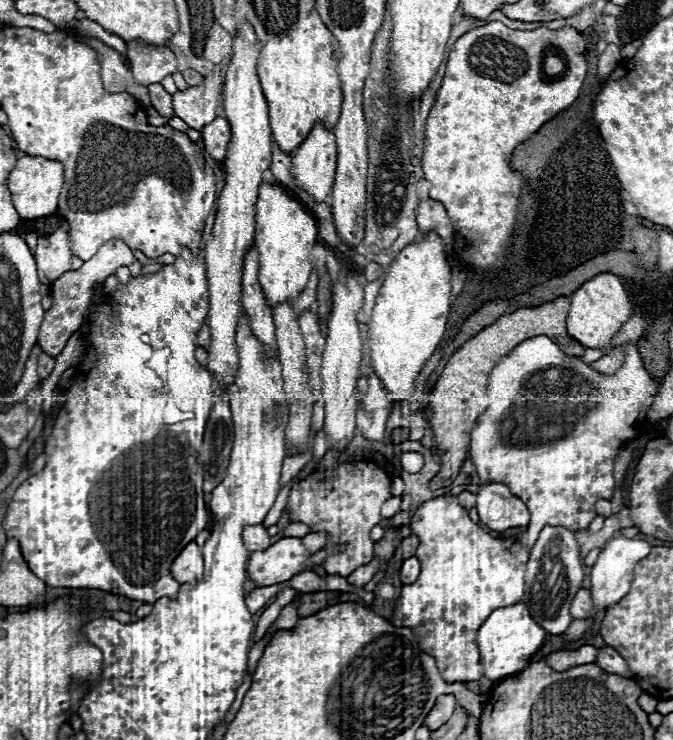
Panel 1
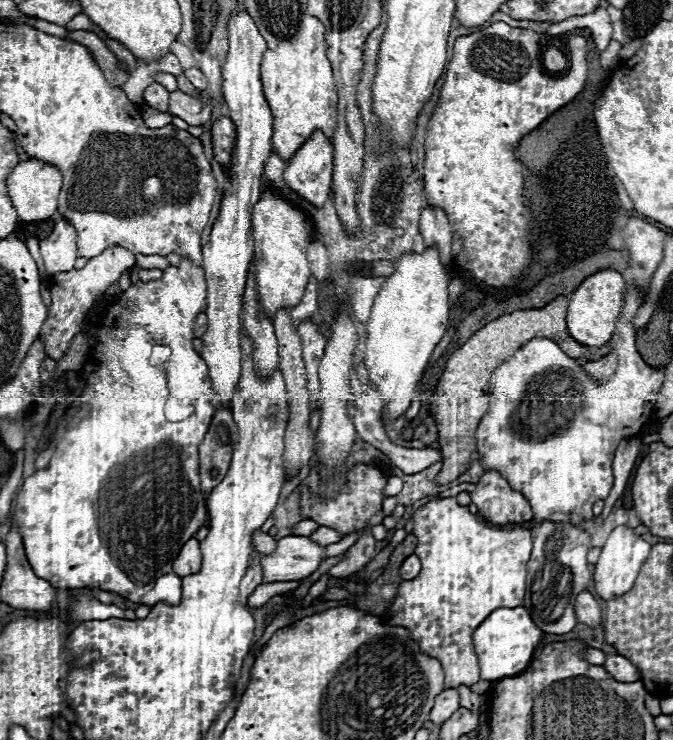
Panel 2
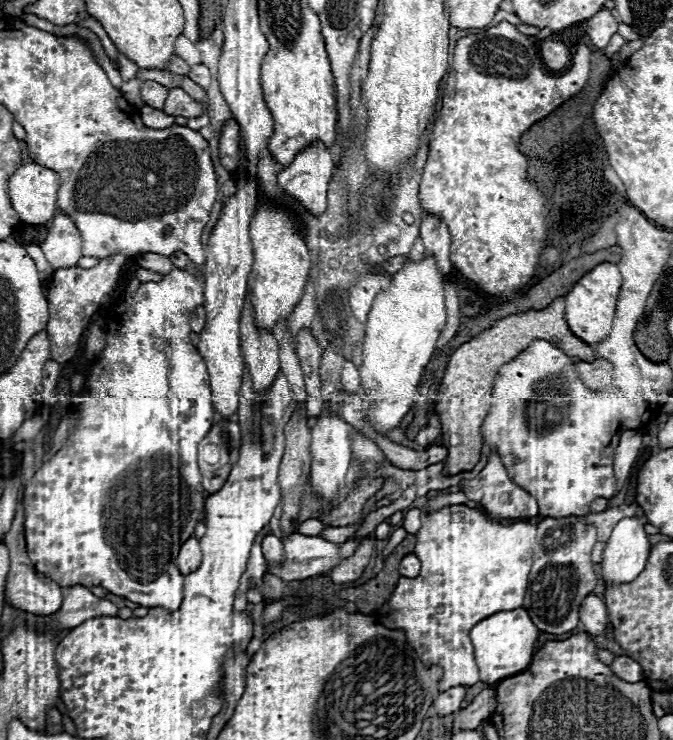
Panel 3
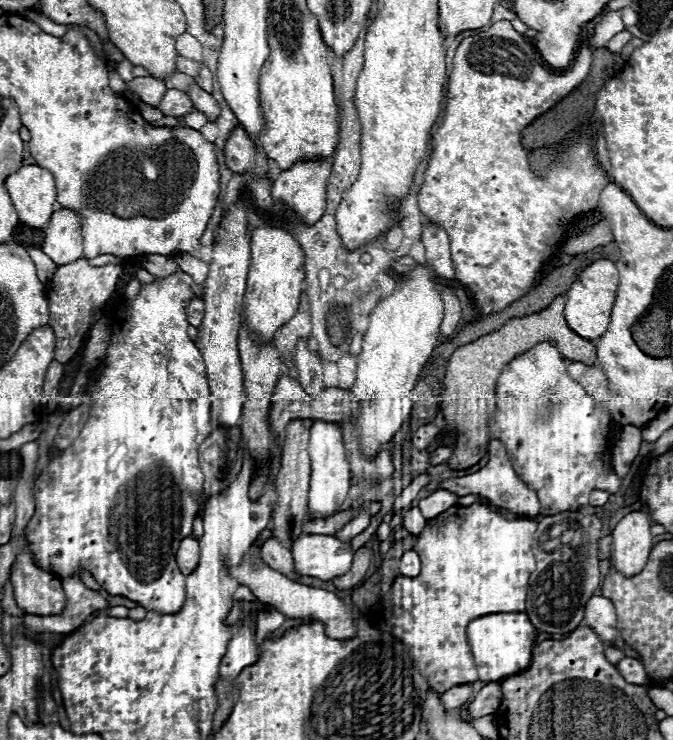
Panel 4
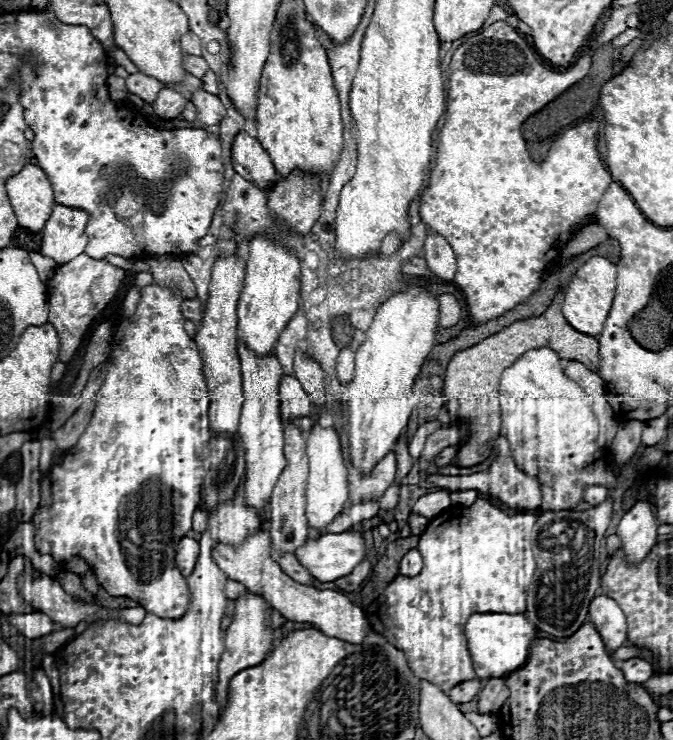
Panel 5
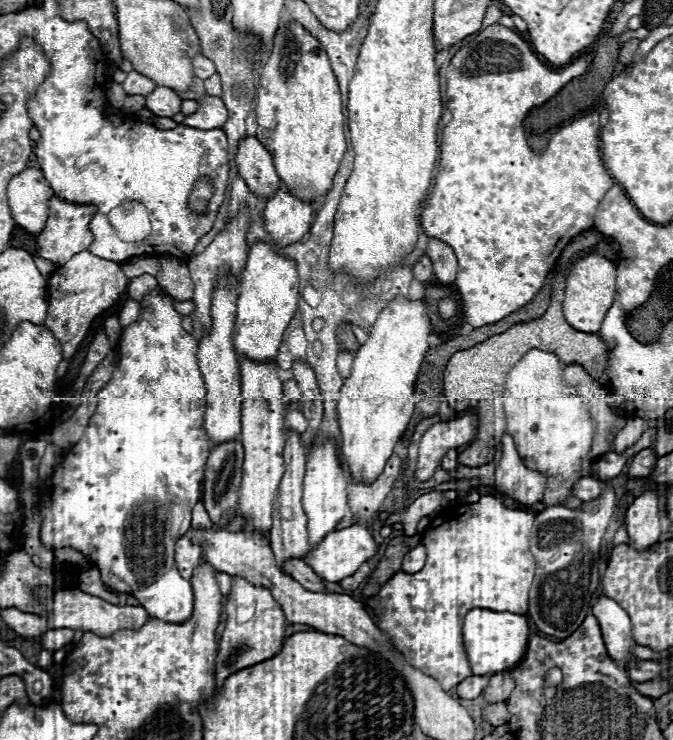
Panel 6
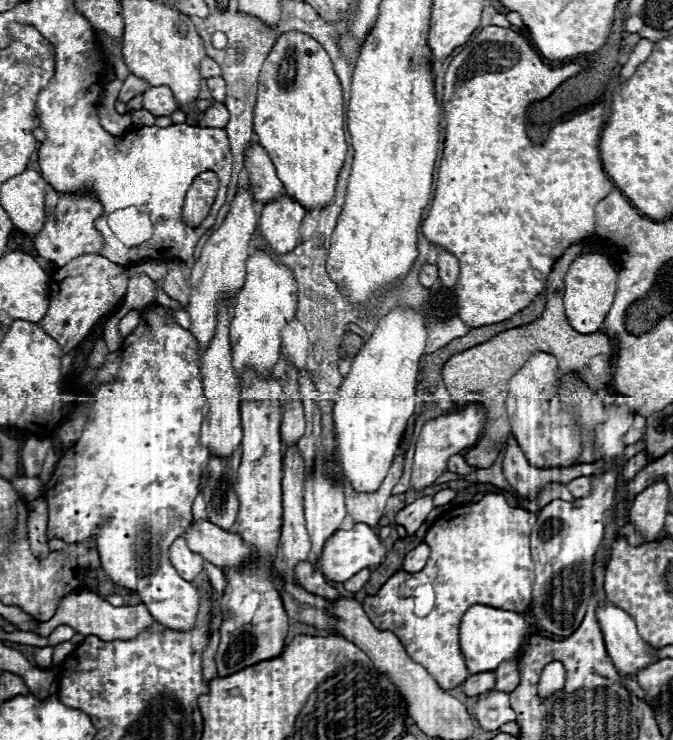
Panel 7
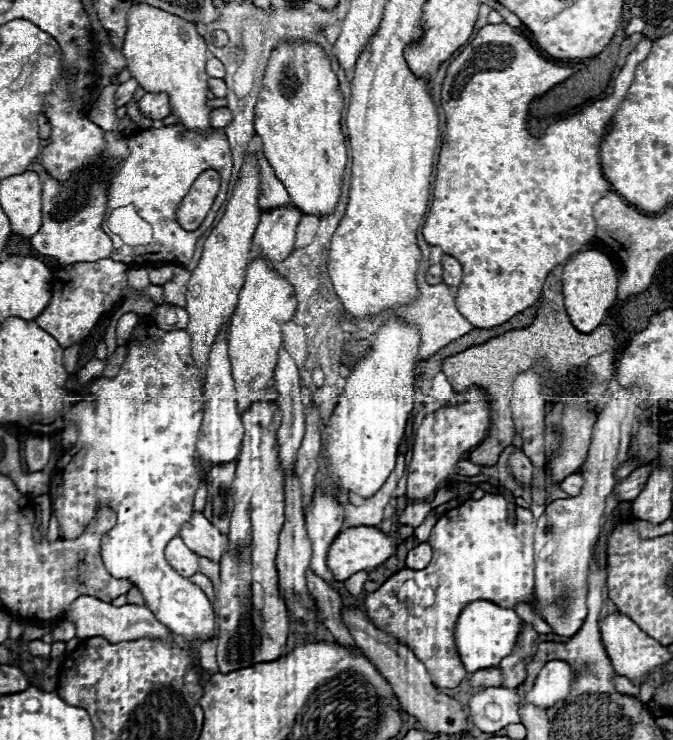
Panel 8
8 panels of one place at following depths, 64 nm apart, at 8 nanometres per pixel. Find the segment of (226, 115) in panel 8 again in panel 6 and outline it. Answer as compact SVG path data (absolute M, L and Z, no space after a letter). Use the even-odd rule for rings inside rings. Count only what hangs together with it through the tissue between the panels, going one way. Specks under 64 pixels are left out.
M204 96L200 102L200 108L196 114L184 118L184 126L190 128L200 128L200 130L212 130L212 128L222 128L224 122L228 120L228 110L224 108L224 102L220 98Z

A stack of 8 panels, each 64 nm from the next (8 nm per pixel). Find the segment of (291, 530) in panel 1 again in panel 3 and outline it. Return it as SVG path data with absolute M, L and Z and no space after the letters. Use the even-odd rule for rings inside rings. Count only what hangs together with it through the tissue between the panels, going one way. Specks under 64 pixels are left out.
M312 518L312 520L302 522L302 524L298 526L298 532L300 532L300 534L306 534L306 536L318 536L318 534L322 534L326 528L328 528L328 524Z

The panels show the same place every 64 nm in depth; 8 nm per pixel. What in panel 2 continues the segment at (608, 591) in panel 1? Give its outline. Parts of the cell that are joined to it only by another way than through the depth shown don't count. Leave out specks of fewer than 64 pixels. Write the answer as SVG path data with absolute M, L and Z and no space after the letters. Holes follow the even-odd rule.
M620 524L614 528L614 532L610 534L610 538L606 540L604 548L602 548L602 554L596 562L596 570L594 570L594 588L596 588L596 594L602 598L602 600L608 600L608 598L614 598L614 596L620 596L624 594L626 590L632 588L642 564L646 562L648 554L650 554L650 544L638 536L634 532L634 528L626 526L626 524Z

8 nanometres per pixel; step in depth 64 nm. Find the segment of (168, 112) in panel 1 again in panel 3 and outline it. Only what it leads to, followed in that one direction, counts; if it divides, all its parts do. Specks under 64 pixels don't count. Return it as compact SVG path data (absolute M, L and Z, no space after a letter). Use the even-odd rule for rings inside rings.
M146 80L146 82L142 82L140 94L142 94L142 100L148 106L162 110L164 108L164 98L168 94L168 88L162 86L162 84L158 84L158 82L154 82L154 80Z

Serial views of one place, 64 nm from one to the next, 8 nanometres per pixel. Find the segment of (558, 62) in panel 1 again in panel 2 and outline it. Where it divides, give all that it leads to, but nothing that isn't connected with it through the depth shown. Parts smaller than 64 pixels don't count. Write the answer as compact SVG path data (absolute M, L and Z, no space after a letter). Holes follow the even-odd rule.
M548 46L543 52L542 56L543 64L550 70L550 72L558 72L558 70L564 70L566 68L566 54L562 48L558 46Z

